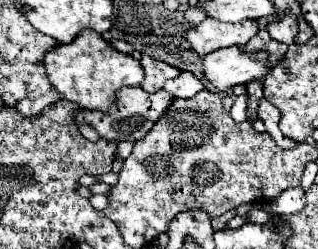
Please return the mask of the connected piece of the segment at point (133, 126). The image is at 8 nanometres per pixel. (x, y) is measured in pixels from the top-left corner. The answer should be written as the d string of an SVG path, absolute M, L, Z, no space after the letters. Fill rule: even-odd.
M124 88L124 90L120 90L120 94L116 94L116 106L112 106L112 110L106 110L104 114L100 114L96 110L92 110L92 112L80 110L76 114L76 124L84 124L84 122L90 124L106 140L136 142L148 134L148 130L154 126L154 122L160 120L160 116L164 114L164 110L168 110L168 104L172 104L172 100L174 100L174 96L168 94L166 90L144 92L142 88Z

